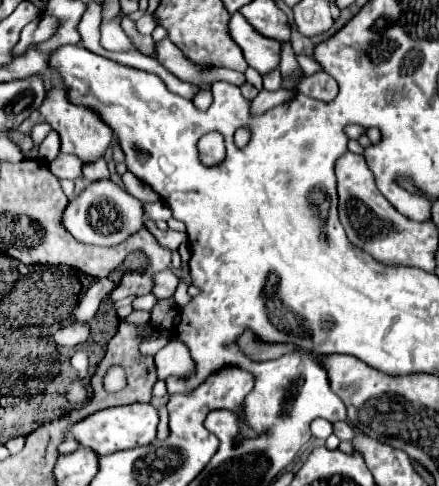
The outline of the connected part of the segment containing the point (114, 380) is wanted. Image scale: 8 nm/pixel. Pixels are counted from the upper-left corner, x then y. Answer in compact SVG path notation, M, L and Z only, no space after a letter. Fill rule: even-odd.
M117 367L109 369L109 373L105 375L105 389L107 391L119 391L119 389L123 389L123 385L125 385L123 371L117 369Z

